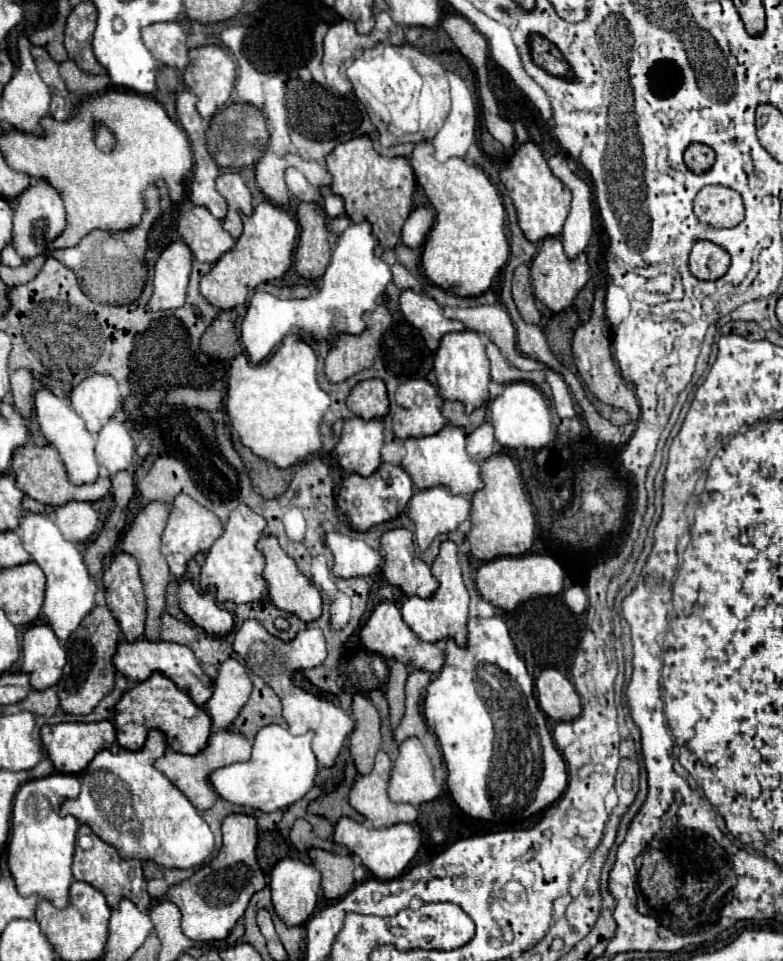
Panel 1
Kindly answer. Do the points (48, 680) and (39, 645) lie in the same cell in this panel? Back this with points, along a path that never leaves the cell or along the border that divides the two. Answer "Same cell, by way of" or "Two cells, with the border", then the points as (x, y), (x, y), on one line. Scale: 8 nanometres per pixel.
Same cell, by way of (49, 662)

